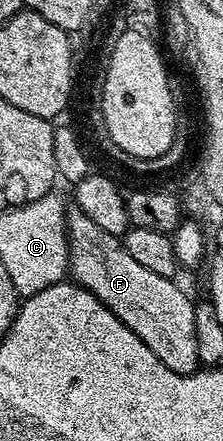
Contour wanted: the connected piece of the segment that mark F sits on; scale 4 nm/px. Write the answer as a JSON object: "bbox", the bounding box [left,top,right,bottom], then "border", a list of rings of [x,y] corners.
{"bbox":[66,207,198,373],"border":[[[76,207],[66,210],[66,244],[70,250],[68,273],[73,284],[96,295],[164,367],[177,373],[198,372],[195,302],[190,301],[177,280],[156,275],[156,271],[148,271],[148,267],[136,263],[123,247],[121,237],[104,231],[104,227],[92,223],[92,219]]]}

